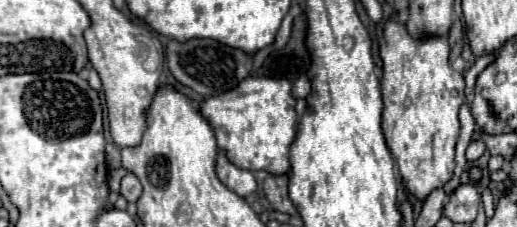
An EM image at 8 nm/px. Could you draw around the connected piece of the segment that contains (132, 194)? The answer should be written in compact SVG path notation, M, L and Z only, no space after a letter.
M128 173L128 175L122 179L122 189L120 189L120 193L122 193L122 197L124 197L126 201L138 201L138 197L142 195L142 185L140 185L140 181L136 179L136 175Z

